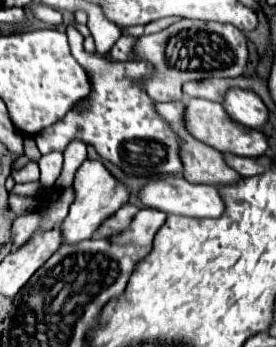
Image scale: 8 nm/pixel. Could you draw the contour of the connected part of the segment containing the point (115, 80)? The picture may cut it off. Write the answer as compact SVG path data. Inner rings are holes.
M66 27L66 35L70 41L70 49L74 59L92 75L92 93L90 93L90 105L88 109L80 111L78 105L72 107L64 119L60 119L56 125L40 131L36 135L36 145L40 149L42 155L50 153L50 151L64 151L66 145L72 139L82 139L84 143L94 145L94 149L98 151L98 155L102 159L112 161L114 165L118 165L120 169L124 169L126 173L132 175L142 175L142 177L158 177L158 175L168 175L168 173L182 173L182 163L180 163L180 141L176 137L176 133L172 131L172 127L154 111L154 101L140 89L140 81L152 75L152 65L146 61L126 61L126 63L112 63L102 59L100 55L90 55L82 49L82 41L84 37L72 27Z

